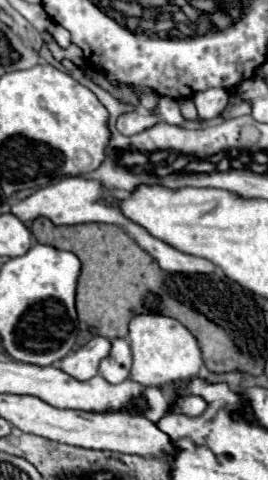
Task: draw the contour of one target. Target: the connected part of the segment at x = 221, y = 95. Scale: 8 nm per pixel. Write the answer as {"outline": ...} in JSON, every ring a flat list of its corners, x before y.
{"outline":[[210,88,210,90,194,94,192,100,194,100,196,108,198,108,198,116,204,118,204,120,212,120,226,108,228,96,230,94,226,90,222,90,222,88]]}

